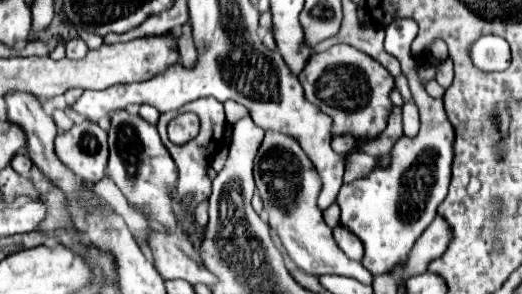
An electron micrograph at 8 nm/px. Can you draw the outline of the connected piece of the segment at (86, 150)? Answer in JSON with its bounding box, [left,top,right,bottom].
[55,122,107,184]

